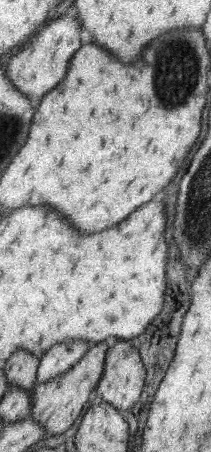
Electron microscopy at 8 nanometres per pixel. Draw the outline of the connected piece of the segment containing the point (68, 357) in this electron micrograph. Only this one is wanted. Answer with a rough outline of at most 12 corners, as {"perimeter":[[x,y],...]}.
{"perimeter":[[69,340],[41,357],[37,382],[50,382],[73,369],[93,348]]}

